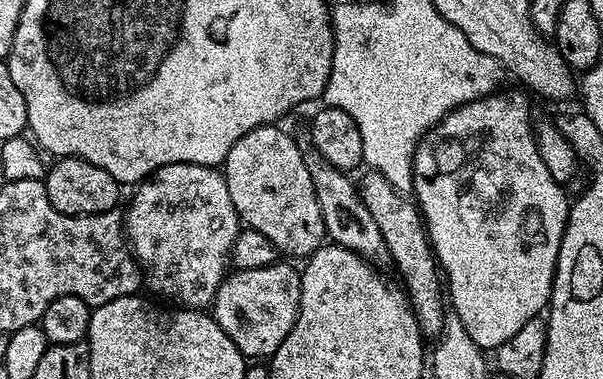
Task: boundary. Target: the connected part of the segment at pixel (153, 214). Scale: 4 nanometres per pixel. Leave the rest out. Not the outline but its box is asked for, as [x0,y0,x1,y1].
[125,162,241,310]

